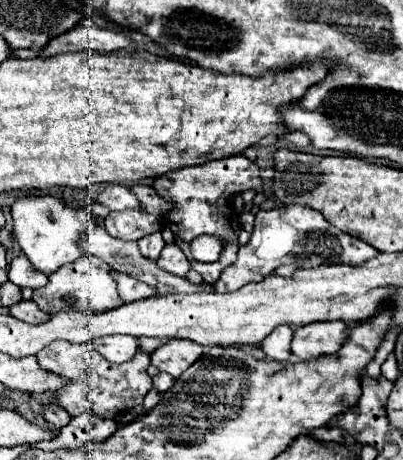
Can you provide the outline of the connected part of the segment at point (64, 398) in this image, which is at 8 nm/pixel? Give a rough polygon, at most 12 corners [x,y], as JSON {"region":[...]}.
{"region":[[52,341],[36,359],[70,379],[54,403],[116,417],[152,389],[150,355],[116,365],[86,343]]}

